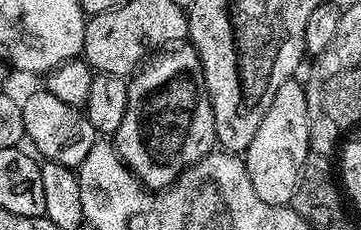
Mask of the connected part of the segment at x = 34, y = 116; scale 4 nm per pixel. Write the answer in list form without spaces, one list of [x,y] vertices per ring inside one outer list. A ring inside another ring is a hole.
[[[44,88],[32,91],[27,98],[21,99],[21,103],[26,138],[34,145],[33,153],[39,159],[77,168],[84,160],[84,156],[88,156],[88,152],[92,152],[96,132],[79,107],[64,104],[64,100],[52,96],[52,92],[48,92]]]

